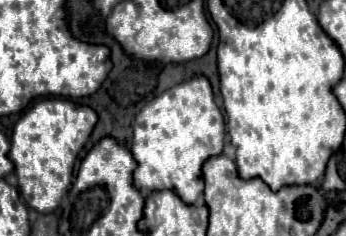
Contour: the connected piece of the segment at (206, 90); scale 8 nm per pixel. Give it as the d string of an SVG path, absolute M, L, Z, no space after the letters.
M195 76L189 82L177 84L165 90L161 96L153 98L149 104L145 104L135 118L131 152L137 162L137 168L133 172L133 186L137 190L149 190L149 192L171 188L185 204L195 204L197 198L203 194L201 166L207 158L219 156L223 152L223 142L225 142L225 120L213 100L213 90L209 80L203 76Z

